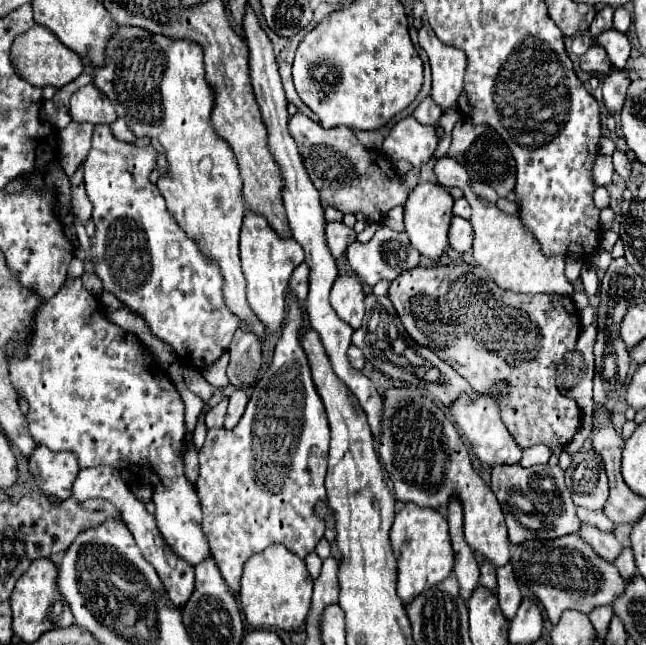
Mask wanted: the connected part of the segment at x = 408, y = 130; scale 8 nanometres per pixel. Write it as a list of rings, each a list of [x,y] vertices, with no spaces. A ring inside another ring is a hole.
[[[407,116],[391,128],[383,142],[383,152],[395,162],[407,160],[413,166],[421,166],[433,156],[437,142],[433,126],[419,124],[413,116]]]

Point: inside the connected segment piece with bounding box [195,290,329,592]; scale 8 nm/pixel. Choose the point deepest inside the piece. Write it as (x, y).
(258, 483)

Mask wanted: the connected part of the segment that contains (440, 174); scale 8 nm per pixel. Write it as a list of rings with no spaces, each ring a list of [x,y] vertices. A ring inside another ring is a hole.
[[[449,156],[435,162],[435,176],[443,186],[469,186],[467,170]]]

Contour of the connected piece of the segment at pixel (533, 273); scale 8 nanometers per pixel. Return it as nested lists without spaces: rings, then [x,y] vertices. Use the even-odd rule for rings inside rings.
[[[465,190],[465,198],[469,200],[473,210],[469,218],[474,232],[473,260],[477,266],[487,270],[487,274],[499,288],[521,294],[573,296],[573,284],[563,274],[563,258],[545,258],[545,254],[537,250],[533,234],[529,234],[529,230],[523,230],[521,222],[517,222],[517,216],[503,214],[495,204],[489,204],[485,198],[473,194],[471,190]]]

